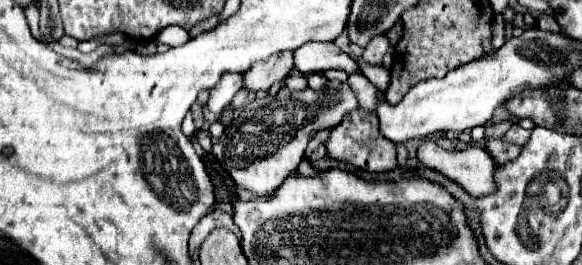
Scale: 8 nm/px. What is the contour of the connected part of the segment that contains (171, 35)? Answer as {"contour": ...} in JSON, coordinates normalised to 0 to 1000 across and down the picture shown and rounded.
{"contour":[[[285,102],[271,125],[271,162],[285,162],[292,177],[306,177],[326,147],[326,125],[313,102]]]}

